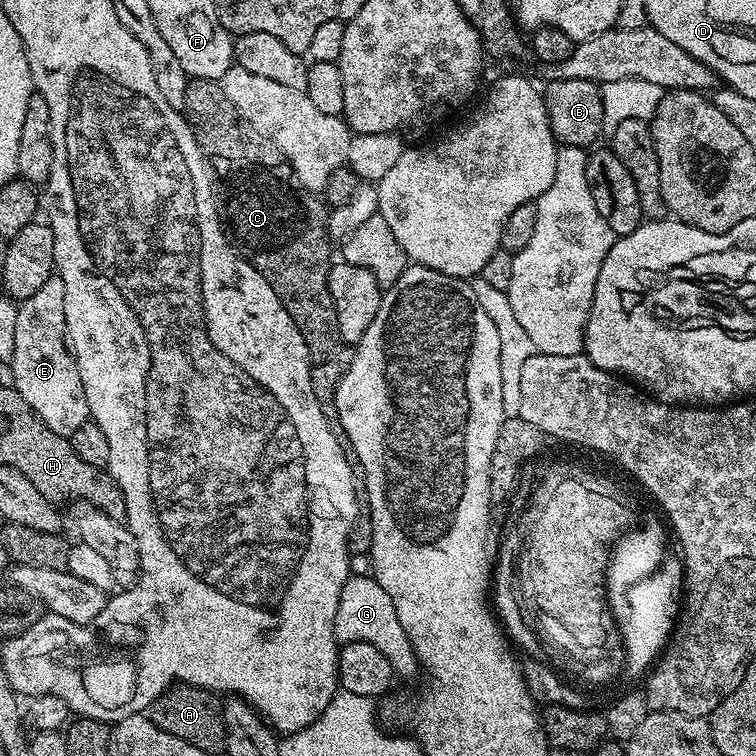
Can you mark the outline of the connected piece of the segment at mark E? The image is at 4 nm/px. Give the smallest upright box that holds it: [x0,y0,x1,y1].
[11,274,90,437]

